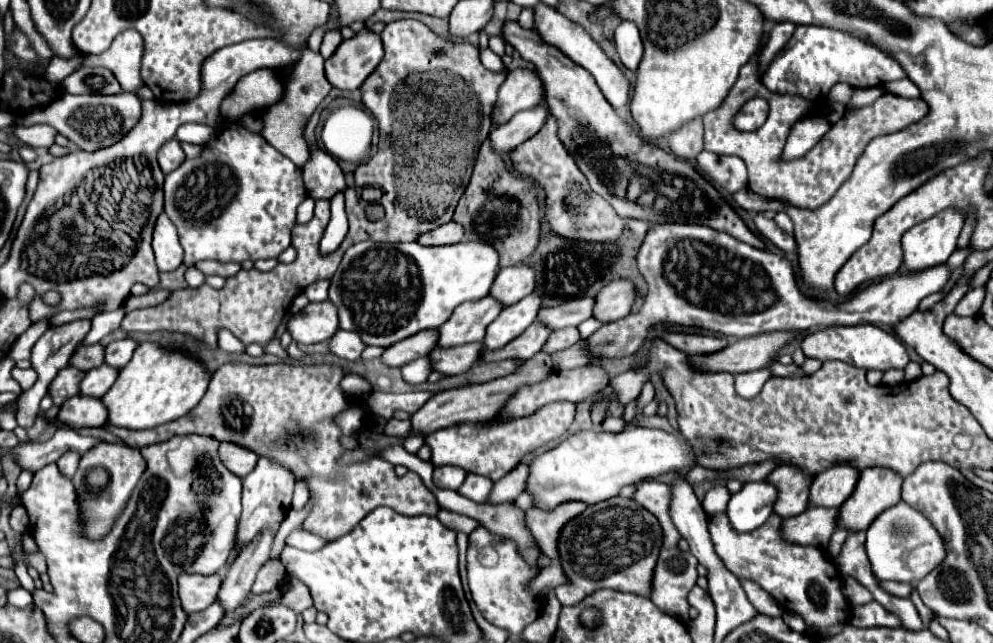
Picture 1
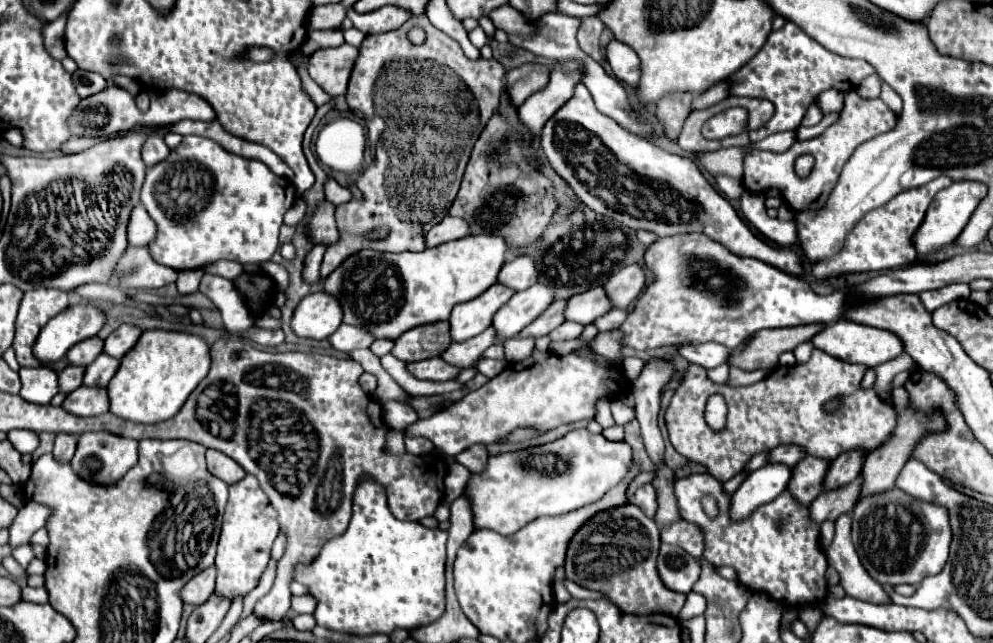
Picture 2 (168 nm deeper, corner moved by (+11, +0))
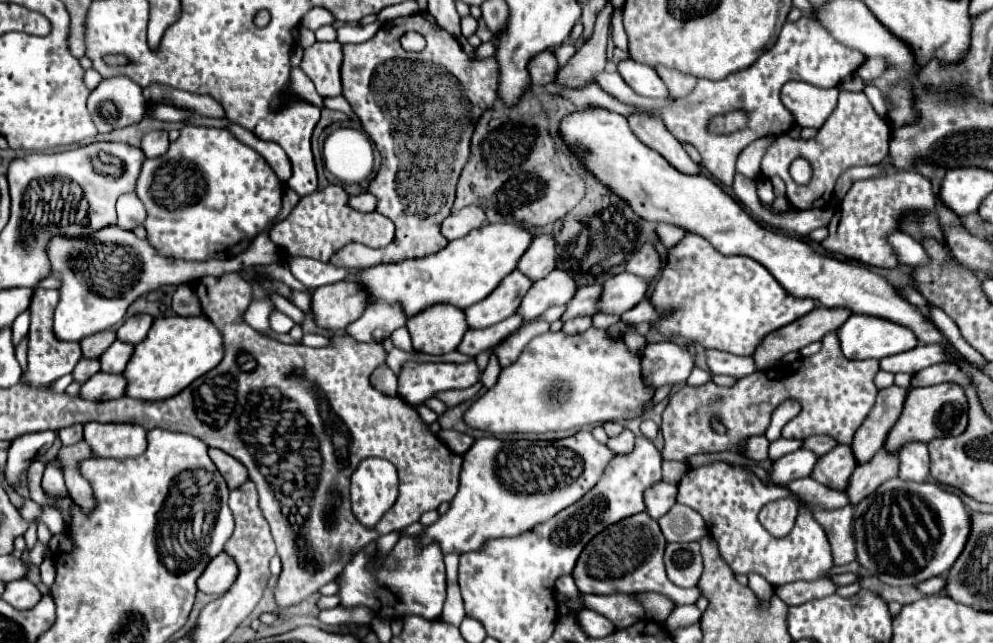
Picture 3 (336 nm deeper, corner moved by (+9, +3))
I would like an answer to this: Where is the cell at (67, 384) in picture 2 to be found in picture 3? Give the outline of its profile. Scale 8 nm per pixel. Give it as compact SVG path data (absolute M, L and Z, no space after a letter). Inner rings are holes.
M81 358L79 360L79 364L75 366L75 370L73 370L73 376L75 376L75 380L77 382L87 382L93 374L97 374L99 372L99 368L101 368L101 362L95 358L95 360L89 360L89 358Z

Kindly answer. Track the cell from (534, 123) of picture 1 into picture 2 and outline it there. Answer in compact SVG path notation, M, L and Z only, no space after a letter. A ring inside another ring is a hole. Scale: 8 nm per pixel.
M575 63L567 65L555 65L551 71L549 85L543 91L537 91L533 97L529 97L519 109L519 121L531 131L531 133L541 133L543 125L547 123L553 113L569 101L569 95L573 95L573 87L579 79L579 71Z

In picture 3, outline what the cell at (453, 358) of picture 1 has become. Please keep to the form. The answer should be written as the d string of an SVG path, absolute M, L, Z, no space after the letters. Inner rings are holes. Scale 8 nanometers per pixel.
M515 314L515 316L509 316L507 320L503 320L503 322L495 324L495 326L481 328L481 330L469 330L465 334L463 342L459 344L459 352L467 354L467 356L477 356L483 350L491 350L503 338L513 334L521 324L523 324L523 316Z

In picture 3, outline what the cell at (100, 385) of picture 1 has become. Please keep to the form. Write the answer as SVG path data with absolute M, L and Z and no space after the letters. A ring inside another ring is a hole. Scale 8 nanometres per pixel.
M115 340L99 358L101 360L101 372L123 372L131 354L133 354L131 344L125 344L121 340Z

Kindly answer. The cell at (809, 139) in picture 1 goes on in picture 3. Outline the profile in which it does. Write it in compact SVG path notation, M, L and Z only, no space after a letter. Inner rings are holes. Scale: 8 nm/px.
M773 136L755 140L751 146L747 146L737 158L737 172L741 172L743 176L747 176L751 180L761 178L761 158L763 158L763 152L767 150L767 144L771 140L773 140Z

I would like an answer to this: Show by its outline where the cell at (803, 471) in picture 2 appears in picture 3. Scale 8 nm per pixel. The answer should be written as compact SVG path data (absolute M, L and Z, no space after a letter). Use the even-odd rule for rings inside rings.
M839 444L827 456L819 458L819 468L815 468L811 478L833 490L845 490L855 466L857 460L853 456L853 448L847 444Z

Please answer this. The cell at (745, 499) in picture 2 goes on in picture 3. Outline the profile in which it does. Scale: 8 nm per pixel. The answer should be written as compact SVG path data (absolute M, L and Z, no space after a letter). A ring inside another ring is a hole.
M801 448L797 452L791 452L791 454L775 460L769 476L779 486L783 486L791 480L797 480L797 478L807 478L813 472L817 460L819 460L819 456L815 452Z

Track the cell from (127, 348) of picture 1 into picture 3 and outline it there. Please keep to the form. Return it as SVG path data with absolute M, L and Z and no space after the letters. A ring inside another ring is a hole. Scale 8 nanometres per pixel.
M137 314L131 316L129 320L125 320L119 330L117 330L117 338L127 342L127 344L139 344L141 340L145 340L149 328L151 328L153 318L149 314Z

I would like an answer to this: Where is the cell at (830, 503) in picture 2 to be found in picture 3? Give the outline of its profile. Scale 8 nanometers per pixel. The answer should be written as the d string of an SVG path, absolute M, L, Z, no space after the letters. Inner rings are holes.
M881 448L873 460L859 464L857 470L851 476L851 484L847 488L849 502L855 506L865 496L875 492L883 482L897 478L899 474L899 456L895 452L889 452L887 448Z

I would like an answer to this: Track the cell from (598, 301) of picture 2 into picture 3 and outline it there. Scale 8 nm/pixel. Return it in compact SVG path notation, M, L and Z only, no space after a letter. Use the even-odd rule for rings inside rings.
M621 272L605 282L605 292L603 300L599 300L599 312L609 312L609 314L623 314L631 310L635 304L639 304L647 290L649 290L649 280Z

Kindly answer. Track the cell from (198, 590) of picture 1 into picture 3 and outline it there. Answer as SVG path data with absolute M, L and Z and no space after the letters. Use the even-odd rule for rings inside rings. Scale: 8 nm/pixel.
M221 552L219 556L215 556L209 562L205 572L197 580L197 586L205 594L227 592L227 588L231 588L233 582L237 580L237 572L239 570L237 570L235 560L231 556L227 556L227 552Z

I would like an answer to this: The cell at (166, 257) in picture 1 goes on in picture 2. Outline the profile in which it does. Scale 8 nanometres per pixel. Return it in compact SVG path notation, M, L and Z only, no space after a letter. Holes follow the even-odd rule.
M137 205L129 219L129 243L133 247L149 247L149 243L153 243L155 237L157 225L149 217L149 213L141 205Z

